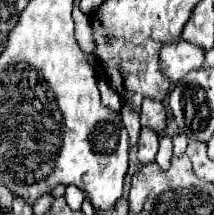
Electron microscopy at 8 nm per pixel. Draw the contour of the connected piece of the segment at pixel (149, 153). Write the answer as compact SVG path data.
M142 128L140 140L138 140L138 160L142 164L150 164L154 162L156 152L158 152L158 134L148 128Z

